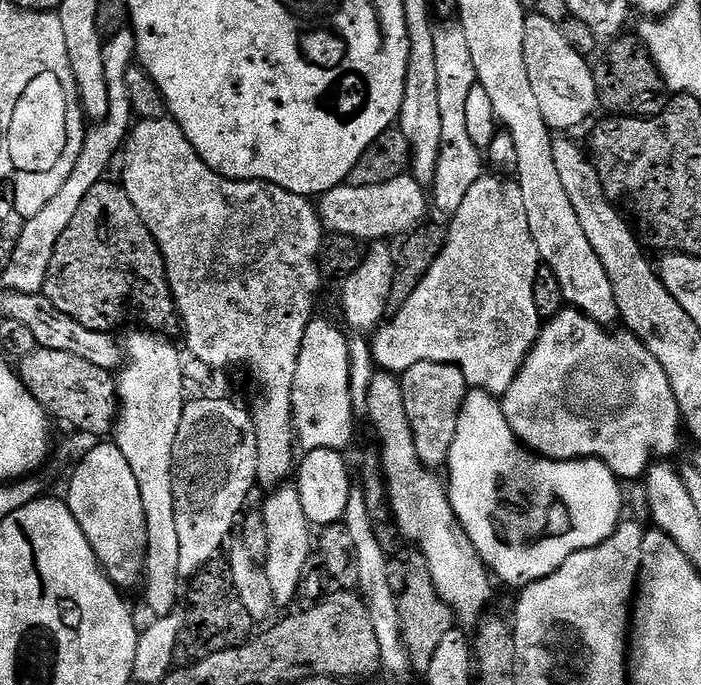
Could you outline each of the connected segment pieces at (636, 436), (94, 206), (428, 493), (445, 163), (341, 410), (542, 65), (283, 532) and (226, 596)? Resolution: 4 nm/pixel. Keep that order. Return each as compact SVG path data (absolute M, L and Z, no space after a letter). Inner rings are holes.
M571 306L563 310L541 327L536 344L504 393L506 422L510 422L510 430L521 444L538 456L548 460L601 460L621 481L639 481L653 463L652 452L656 458L668 458L680 444L682 419L670 378L633 332L612 332L616 330L609 330Z
M105 178L90 186L90 194L78 206L78 214L58 238L42 294L62 314L82 322L86 330L108 332L108 324L118 323L128 300L132 300L147 331L172 334L168 332L175 328L177 331L181 323L158 242L154 242L146 222L142 222L142 214L134 210L123 183L111 184L110 180Z
M380 370L372 377L366 415L380 439L380 470L384 477L386 501L392 507L391 519L397 533L403 539L405 536L412 544L420 544L419 555L426 558L430 578L442 602L452 608L455 619L469 626L479 624L489 611L493 577L478 550L474 550L474 542L470 542L466 530L462 530L452 509L452 500L448 497L445 481L441 477L439 480L436 477L439 475L433 469L427 468L418 458L418 450L414 450L410 418L406 418L400 380L395 375Z
M440 22L434 28L434 63L438 66L438 111L442 114L442 146L436 178L430 185L430 200L445 218L451 218L465 201L470 186L485 175L482 149L470 142L466 131L465 107L470 90L477 84L469 43L459 22Z
M313 318L302 338L298 370L292 383L292 423L295 443L299 447L301 444L304 452L334 450L343 453L356 432L357 413L350 394L350 340L344 337L345 329L340 328L335 328L328 320Z
M526 15L525 60L531 89L538 98L542 117L552 130L576 128L592 111L598 108L593 65L562 34L560 27L550 18Z
M281 486L271 493L272 496L262 505L266 534L270 538L268 553L263 562L266 578L270 578L270 594L278 606L288 604L296 596L300 583L304 580L304 567L308 555L314 552L314 532L302 510L302 498L294 486ZM312 531L312 532L311 532Z
M223 559L210 561L207 566L195 576L191 577L192 589L188 592L188 612L183 613L181 630L178 631L175 659L181 665L193 664L202 658L210 658L210 654L222 654L222 650L237 648L245 644L253 635L254 621L250 614L246 614L246 606L242 606L242 598L238 598L238 590L234 590L232 571Z

